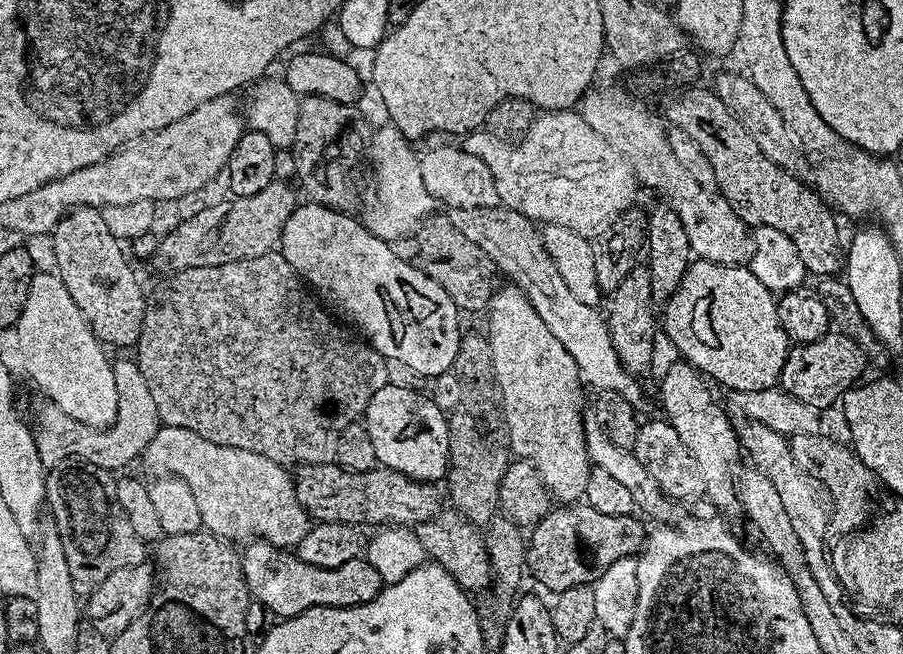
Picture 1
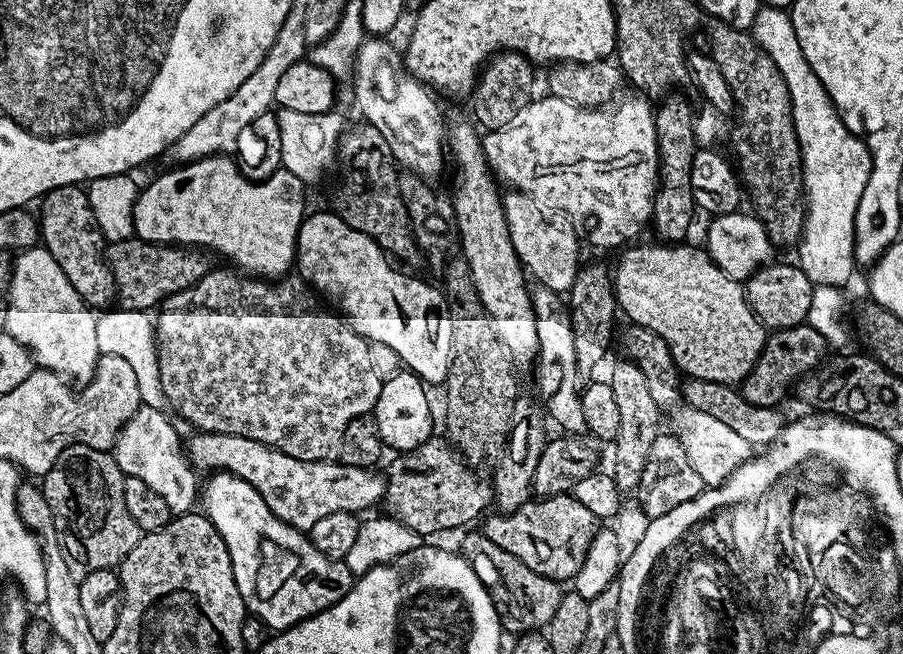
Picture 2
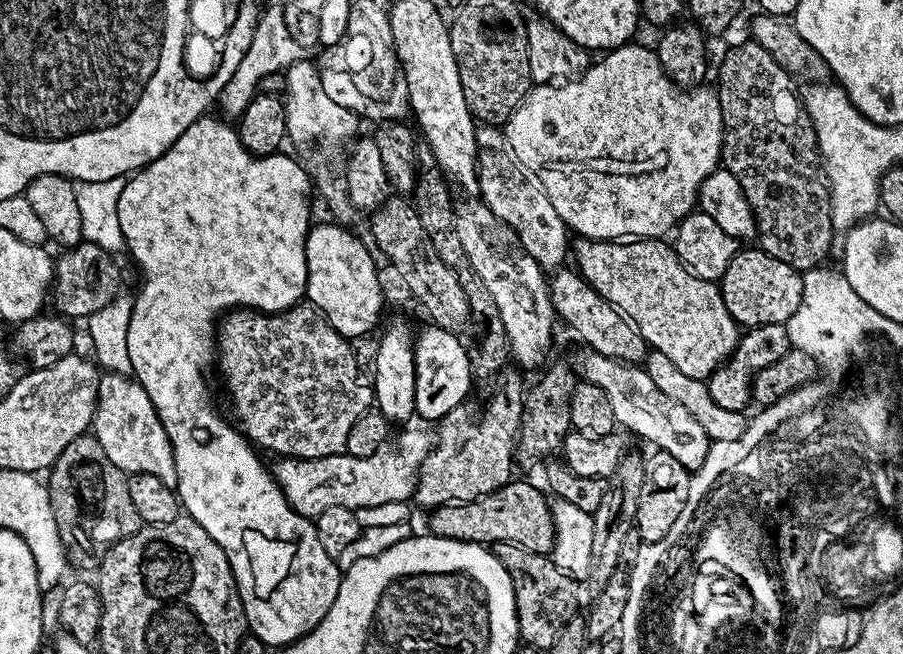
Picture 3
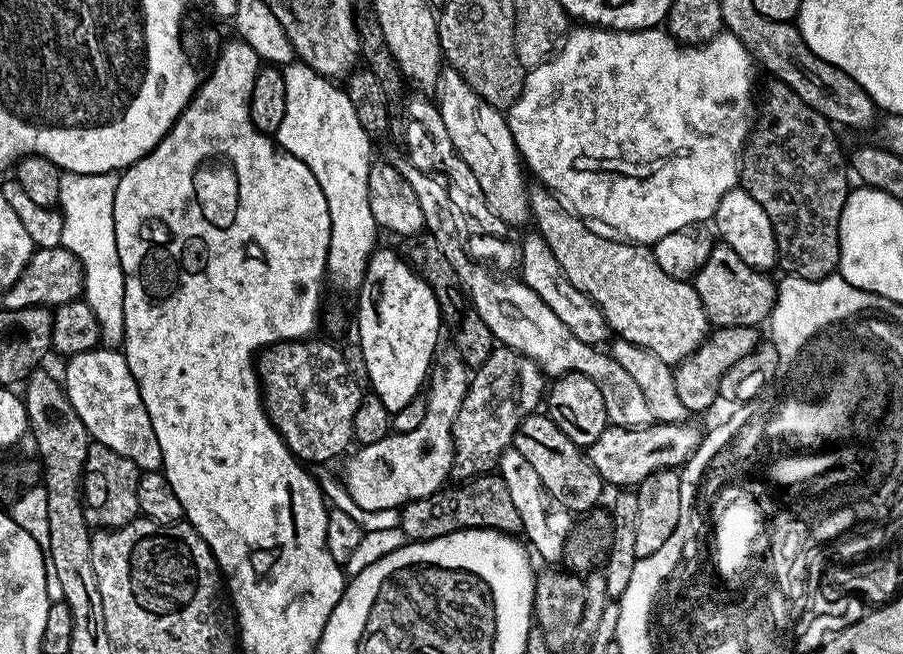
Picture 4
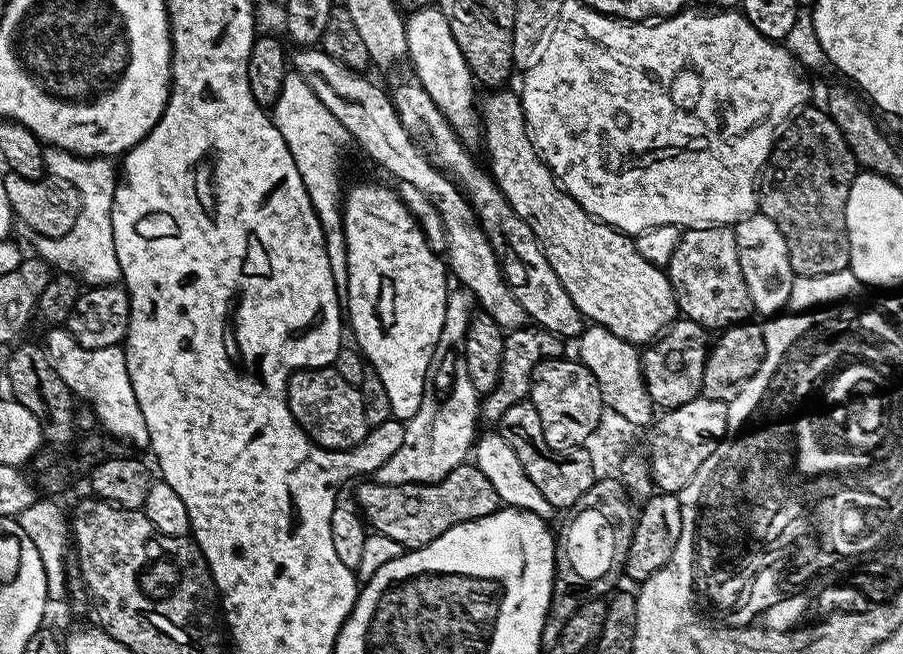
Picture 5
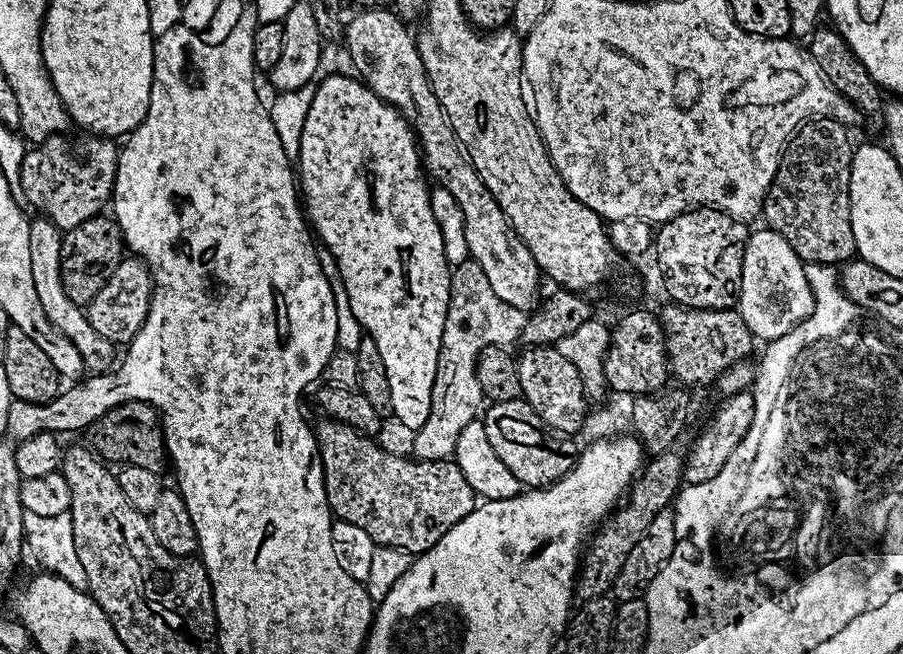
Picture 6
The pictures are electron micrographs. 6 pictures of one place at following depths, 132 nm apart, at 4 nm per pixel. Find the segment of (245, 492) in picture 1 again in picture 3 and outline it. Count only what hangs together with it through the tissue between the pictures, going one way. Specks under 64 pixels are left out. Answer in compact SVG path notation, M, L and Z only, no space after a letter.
M412 428L401 436L393 435L385 444L378 446L378 450L370 454L370 458L354 458L341 454L313 460L298 460L294 456L286 456L275 461L277 463L276 468L274 467L276 485L284 491L290 507L298 514L309 518L315 518L318 514L322 514L322 510L327 510L330 506L346 506L353 510L380 508L383 504L396 504L407 496L409 499L415 493L420 467L433 446L433 437L428 437L420 428Z

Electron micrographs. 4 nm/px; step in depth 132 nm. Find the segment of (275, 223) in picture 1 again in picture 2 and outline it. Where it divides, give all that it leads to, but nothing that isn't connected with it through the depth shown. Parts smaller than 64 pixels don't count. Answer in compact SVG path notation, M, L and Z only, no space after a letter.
M139 238L113 240L107 245L106 259L116 283L115 303L126 312L155 309L176 292L194 287L210 271L207 258L203 251L192 246L152 244Z

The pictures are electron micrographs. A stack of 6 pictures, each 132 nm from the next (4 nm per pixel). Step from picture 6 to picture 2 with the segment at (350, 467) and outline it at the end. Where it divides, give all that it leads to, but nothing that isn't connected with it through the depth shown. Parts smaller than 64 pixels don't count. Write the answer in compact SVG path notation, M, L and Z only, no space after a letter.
M570 494L532 498L518 510L495 515L483 521L484 536L549 582L571 581L576 577L598 531L596 516Z

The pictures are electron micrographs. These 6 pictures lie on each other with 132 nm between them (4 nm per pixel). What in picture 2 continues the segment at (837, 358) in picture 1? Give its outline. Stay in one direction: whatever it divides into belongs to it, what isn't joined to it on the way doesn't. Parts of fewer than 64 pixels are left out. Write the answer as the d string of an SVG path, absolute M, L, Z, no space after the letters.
M808 323L793 328L775 329L765 339L764 349L758 362L750 370L750 374L739 385L738 391L754 406L774 408L783 405L784 395L789 395L796 381L801 380L807 372L813 372L824 363L829 355L830 345L822 333L814 330Z

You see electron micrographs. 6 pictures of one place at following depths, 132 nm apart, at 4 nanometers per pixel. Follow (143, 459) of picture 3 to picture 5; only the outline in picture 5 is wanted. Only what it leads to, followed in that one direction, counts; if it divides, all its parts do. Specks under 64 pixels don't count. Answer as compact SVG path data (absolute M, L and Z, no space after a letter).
M52 326L47 329L48 344L46 351L50 358L50 366L58 370L58 378L66 382L77 401L85 400L98 421L99 427L109 437L115 438L125 445L133 444L136 448L147 449L150 445L150 430L146 430L146 418L142 418L142 406L138 406L138 398L134 394L134 386L130 382L130 374L126 366L123 347L99 348L90 350L83 348L64 326Z

